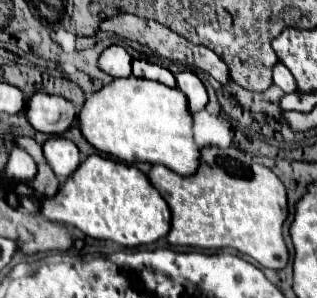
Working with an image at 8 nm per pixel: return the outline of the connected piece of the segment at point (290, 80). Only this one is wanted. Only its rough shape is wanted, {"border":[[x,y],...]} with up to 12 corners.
{"border":[[285,64],[273,66],[273,84],[283,92],[295,92],[295,78]]}

